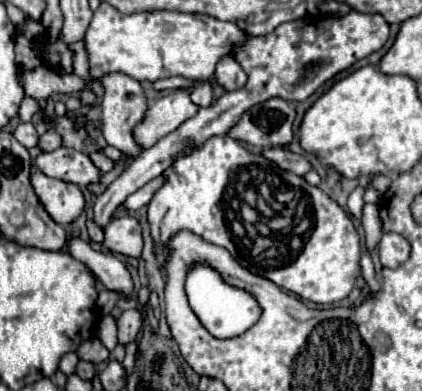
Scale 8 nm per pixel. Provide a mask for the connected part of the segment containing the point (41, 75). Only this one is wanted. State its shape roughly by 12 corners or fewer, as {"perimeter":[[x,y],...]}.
{"perimeter":[[45,67],[21,73],[25,93],[47,99],[77,95],[85,81]]}

